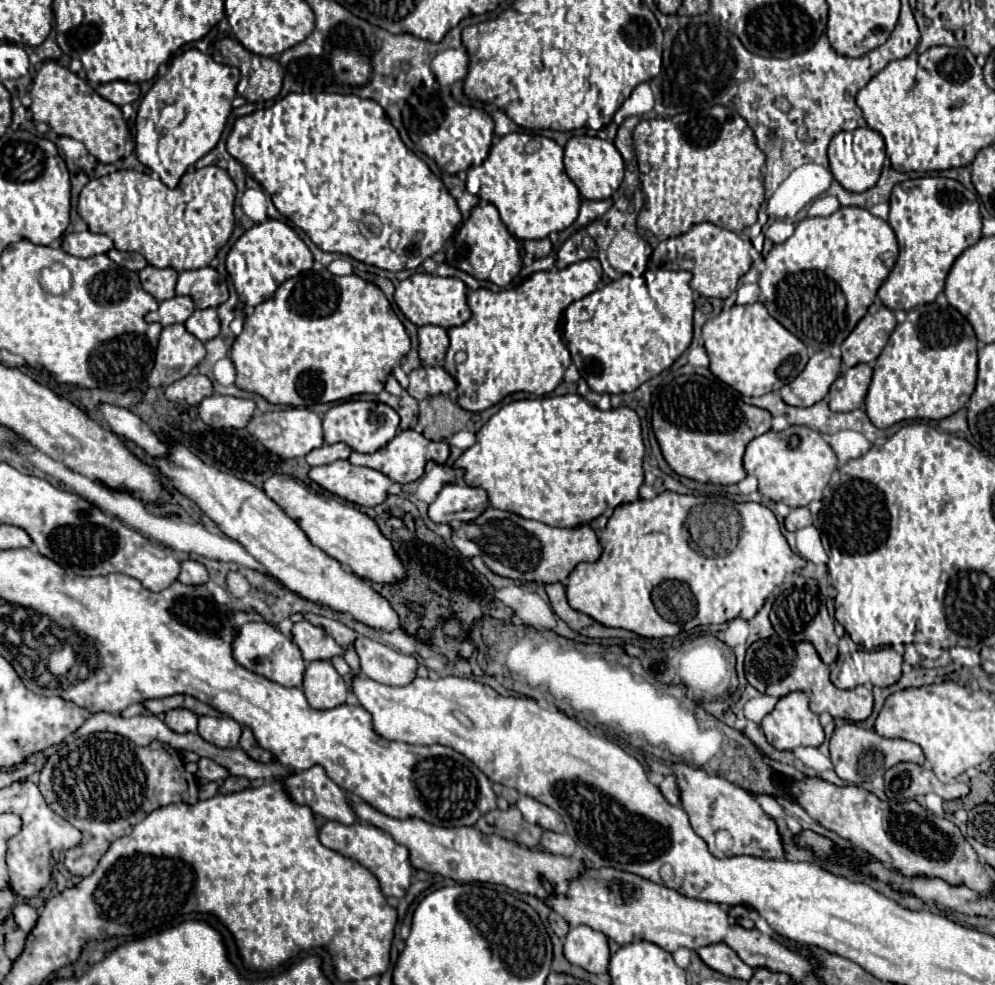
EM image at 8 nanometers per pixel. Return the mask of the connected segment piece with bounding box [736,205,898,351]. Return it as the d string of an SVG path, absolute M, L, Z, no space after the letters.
M842 205L842 209L838 209L836 213L832 213L832 215L828 215L828 217L806 217L806 219L802 219L802 221L800 221L800 223L796 225L796 231L794 231L794 235L792 235L792 237L790 237L788 241L784 241L784 243L780 243L780 245L774 245L774 247L770 249L770 253L768 253L768 255L764 257L764 263L766 266L766 271L764 271L764 273L751 273L751 268L750 268L748 273L742 276L738 281L736 304L739 305L752 304L752 303L738 303L738 301L740 301L740 295L744 295L744 293L740 293L740 287L744 287L744 285L746 285L746 287L758 287L758 293L756 293L756 297L758 298L760 295L760 289L762 289L762 295L760 295L760 303L762 303L762 305L764 305L764 307L768 309L768 313L770 313L770 315L772 315L772 317L774 317L774 319L776 319L778 323L782 323L782 325L784 325L784 327L786 327L786 329L788 329L790 333L794 333L794 335L796 335L796 337L798 337L800 341L804 341L804 345L806 345L808 349L812 349L812 351L822 351L822 349L830 349L832 345L840 345L840 343L842 343L842 341L844 341L844 339L846 339L846 337L850 335L850 331L852 331L852 329L856 327L856 323L858 323L858 321L860 321L860 319L862 319L862 317L866 315L866 311L868 311L868 307L870 307L870 303L872 303L872 301L874 301L874 297L876 297L876 291L880 289L880 285L884 283L884 279L888 277L888 273L892 271L892 267L894 267L894 263L896 263L896 259L898 259L898 241L896 241L896 235L894 235L894 231L892 231L892 227L890 227L890 225L888 225L886 221L882 221L880 217L874 217L874 215L872 215L872 213L868 211L868 209L864 209L864 207L845 207L845 206L850 206L850 205Z

